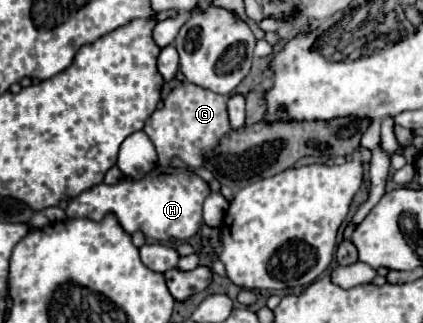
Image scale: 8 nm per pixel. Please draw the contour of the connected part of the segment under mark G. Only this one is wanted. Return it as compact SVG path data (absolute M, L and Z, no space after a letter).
M183 83L165 97L165 107L157 109L153 117L147 119L143 131L153 141L161 165L167 165L171 157L179 157L191 169L199 169L203 163L203 153L213 149L219 139L231 131L225 97L193 83Z

